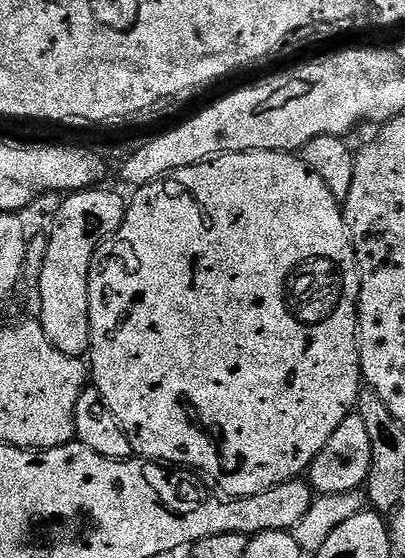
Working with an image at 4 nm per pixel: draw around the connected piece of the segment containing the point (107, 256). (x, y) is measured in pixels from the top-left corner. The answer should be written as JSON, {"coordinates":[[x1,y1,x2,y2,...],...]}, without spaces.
{"coordinates":[[252,150,246,154,220,154,217,158,209,159,208,162,199,162,196,166,174,170,172,174,167,174,164,178,158,178,157,181,140,187,134,194,137,195,133,199,131,197,128,199,123,224,97,247,89,269,89,353,87,362,91,367,92,389,99,392,99,396,107,404,111,416,115,416,119,428,123,428,133,453,138,459,148,460,153,464,174,462,177,465,174,467,188,468,190,471,198,470,202,474,198,474,202,479,208,480,218,491,221,489,220,493,229,498,255,496,272,486,300,479,308,471,315,456,319,456,319,452,323,452,323,444,327,444,327,440,331,440,331,432,335,432,335,428,339,428,339,424,343,424,343,420,348,414,354,413,357,397,363,389,361,357,357,351,357,301,361,295,361,271,357,268,357,253,353,250,353,243,349,240,349,230,345,226,342,203,337,202,335,196,331,196,331,192,327,192,327,184,323,184,323,180,319,180,319,176,315,176,315,172,311,172,296,153,279,150]]}

